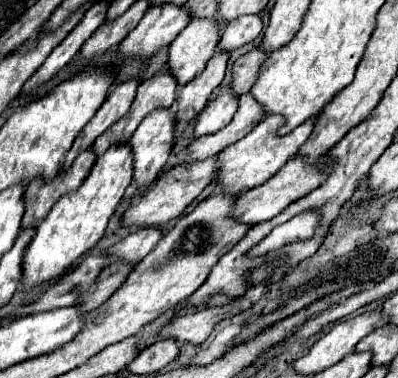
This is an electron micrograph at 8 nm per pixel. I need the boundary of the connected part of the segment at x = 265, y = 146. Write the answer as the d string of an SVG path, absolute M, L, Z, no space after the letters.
M268 114L264 120L260 120L250 134L240 138L238 142L230 144L226 150L218 154L218 176L216 180L224 186L224 192L238 194L250 188L256 188L264 184L268 178L272 178L290 158L294 158L302 146L302 142L308 140L312 128L316 122L304 122L304 126L296 126L292 134L278 134L280 126L284 124L284 118L280 114Z

